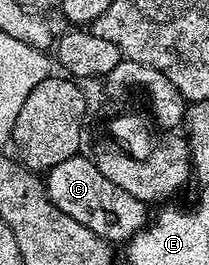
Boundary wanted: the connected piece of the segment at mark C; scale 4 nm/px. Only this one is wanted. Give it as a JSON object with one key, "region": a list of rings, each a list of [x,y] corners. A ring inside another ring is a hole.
{"region":[[[84,154],[66,158],[66,162],[58,162],[46,173],[46,187],[50,202],[62,210],[62,214],[70,214],[74,222],[82,222],[86,230],[94,230],[98,238],[109,242],[127,242],[133,236],[144,231],[150,220],[149,205],[138,198],[130,198],[126,190],[121,190],[110,182],[110,178],[102,175],[95,161]]]}

